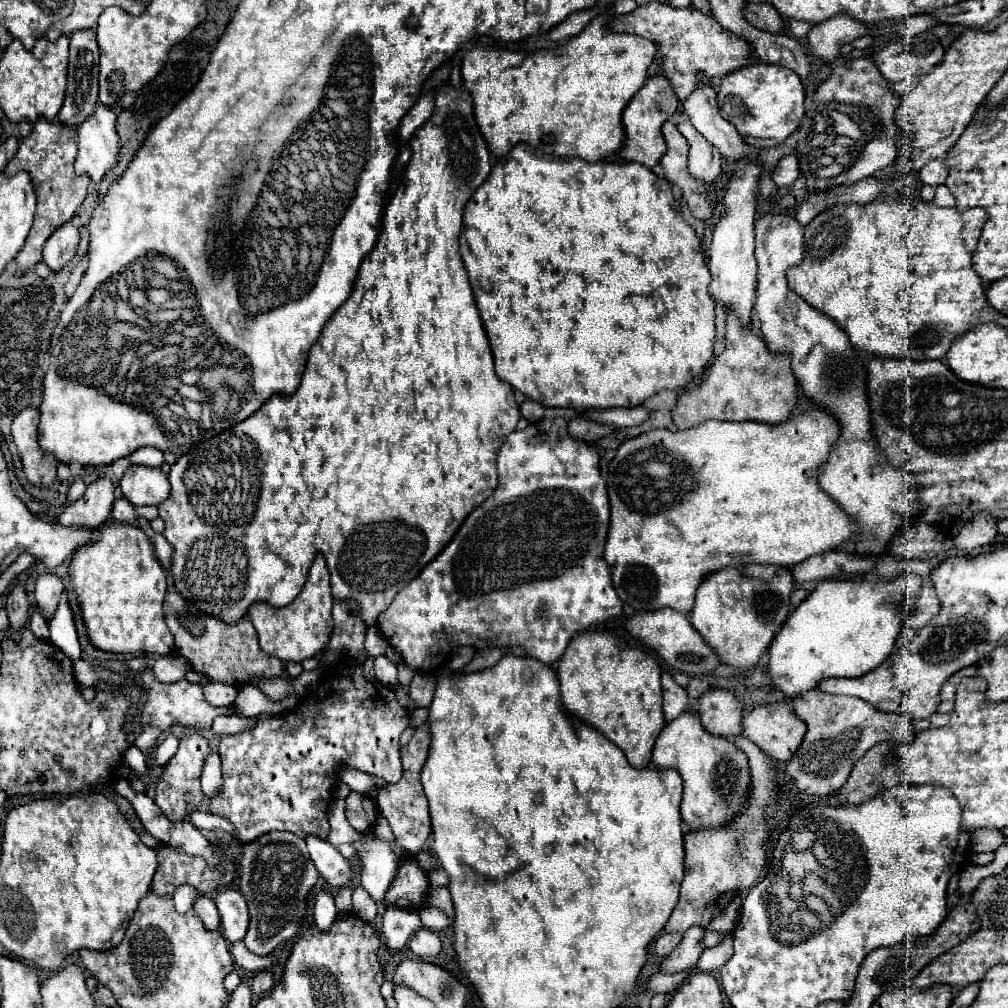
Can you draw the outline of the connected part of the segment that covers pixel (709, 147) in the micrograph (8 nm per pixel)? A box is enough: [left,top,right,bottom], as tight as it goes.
[676,112,722,182]

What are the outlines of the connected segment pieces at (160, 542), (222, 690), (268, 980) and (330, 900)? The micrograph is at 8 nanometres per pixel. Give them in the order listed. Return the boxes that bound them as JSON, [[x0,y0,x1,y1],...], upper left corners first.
[[150,532,170,570],[202,678,236,706],[252,970,274,996],[314,892,336,932]]

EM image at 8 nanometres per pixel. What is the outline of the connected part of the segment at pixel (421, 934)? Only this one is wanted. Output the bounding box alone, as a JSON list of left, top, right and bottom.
[410,928,442,958]

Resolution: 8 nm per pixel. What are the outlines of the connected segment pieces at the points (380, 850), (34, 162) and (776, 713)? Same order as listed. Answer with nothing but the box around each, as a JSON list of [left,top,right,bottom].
[[354,836,398,902],[4,118,90,276],[742,702,806,762]]

